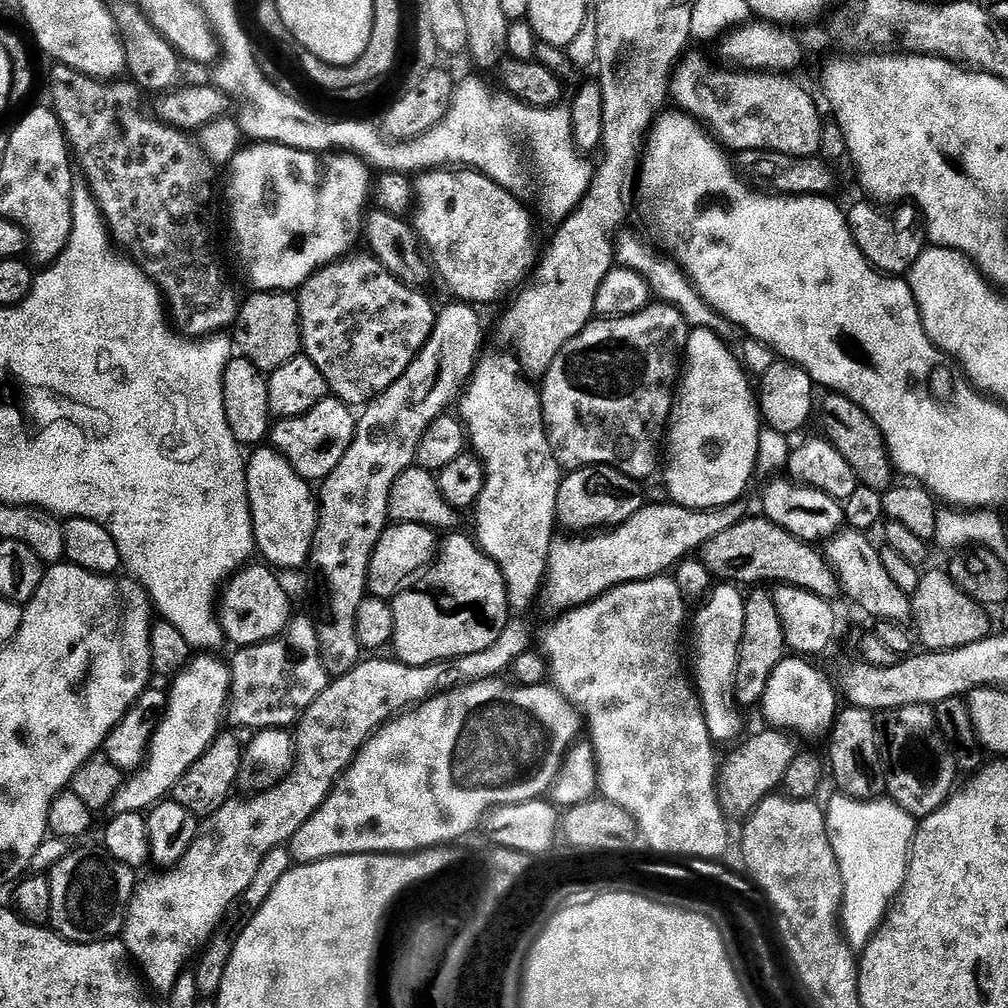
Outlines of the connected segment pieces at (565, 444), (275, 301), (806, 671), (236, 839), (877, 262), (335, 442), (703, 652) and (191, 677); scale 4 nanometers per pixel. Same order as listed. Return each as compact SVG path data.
M652 302L631 316L593 319L577 336L570 338L570 342L566 342L550 370L542 377L539 389L544 407L544 429L548 431L552 453L561 469L608 464L631 480L641 482L647 481L647 476L655 472L657 475L689 331L689 324L673 305Z
M292 292L251 293L253 296L240 305L234 325L234 344L239 355L246 357L258 370L270 374L278 366L286 366L294 357L301 355L300 301Z
M796 654L785 655L784 661L770 674L766 682L766 690L762 697L764 703L764 716L768 719L767 723L773 728L789 730L796 734L800 732L816 732L822 728L831 729L832 722L836 718L838 703L836 704L836 692L832 689L832 684L815 668L813 661L808 658L801 658Z
M509 626L500 635L498 642L494 642L494 646L486 646L486 650L478 654L466 654L453 660L439 660L433 664L413 668L395 658L389 660L364 658L354 666L354 670L335 677L326 686L326 690L322 690L322 694L318 694L318 698L310 702L310 706L300 715L295 725L296 760L288 775L264 792L240 798L244 800L230 798L216 812L203 817L199 821L194 842L186 850L183 858L167 870L161 871L164 872L161 876L146 884L141 883L132 893L132 901L128 903L128 913L124 915L122 939L128 947L129 957L134 961L139 975L146 981L147 987L153 993L156 991L160 994L167 994L171 990L183 971L184 965L181 963L184 955L191 948L199 949L213 935L217 926L223 921L220 919L223 918L224 911L255 880L256 867L263 860L264 854L272 851L278 844L287 845L292 835L316 813L318 806L326 802L341 774L352 765L353 758L382 725L415 708L416 705L426 703L442 692L448 692L452 688L464 688L479 680L490 680L504 674L500 672L507 673L525 652L523 630L516 626Z
M872 202L867 203L856 204L852 209L847 209L848 225L854 234L854 242L877 272L903 277L911 272L914 262L918 262L926 247L926 232L922 227L921 217L915 211L883 212L880 209L883 207Z
M329 398L318 402L318 406L306 414L277 419L270 429L270 444L286 457L303 480L323 482L336 469L338 462L342 462L346 450L350 450L350 442L356 433L356 421L351 407L341 400Z
M720 582L708 593L696 612L696 641L692 644L696 651L696 661L690 664L690 668L694 673L696 695L700 697L700 705L704 707L706 726L713 741L720 746L727 740L739 741L740 731L744 728L740 708L736 705L736 663L744 629L745 599L745 593L735 583Z
M196 654L171 677L172 689L167 689L166 703L158 723L152 729L152 740L144 761L120 785L110 805L115 814L147 813L161 803L176 784L194 766L197 758L220 735L226 720L228 698L232 691L232 669L216 654Z

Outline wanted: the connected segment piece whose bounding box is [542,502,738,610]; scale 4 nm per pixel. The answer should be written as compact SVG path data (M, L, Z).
M645 503L626 522L609 527L607 530L596 530L591 534L556 534L551 537L548 546L548 570L542 585L542 596L550 603L566 610L571 606L588 604L596 600L603 592L616 588L619 584L633 584L635 580L653 580L655 576L665 575L669 570L675 569L676 565L685 556L703 549L705 544L710 543L718 534L730 530L737 522L738 513L735 507L727 508L684 508L680 504L666 503L656 505Z

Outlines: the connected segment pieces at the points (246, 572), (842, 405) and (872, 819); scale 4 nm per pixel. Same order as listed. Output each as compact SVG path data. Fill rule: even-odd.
M249 563L241 567L222 588L222 599L218 604L218 621L225 637L229 641L233 640L233 645L236 646L275 640L287 629L294 612L288 605L287 590L280 585L280 580L276 577L279 575L267 563L259 563Z
M823 391L812 393L812 407L818 410L818 420L824 427L823 435L842 453L842 458L854 466L854 474L861 485L876 490L881 494L888 491L894 483L894 469L892 461L888 459L888 450L884 445L884 436L878 426L849 396L839 394L825 395ZM824 396L828 396L824 400Z
M836 794L826 804L826 815L828 837L834 846L844 883L844 903L840 906L844 935L858 949L865 938L872 938L878 931L889 908L900 895L908 876L908 853L912 850L912 838L918 824L891 798L854 800L851 796Z

